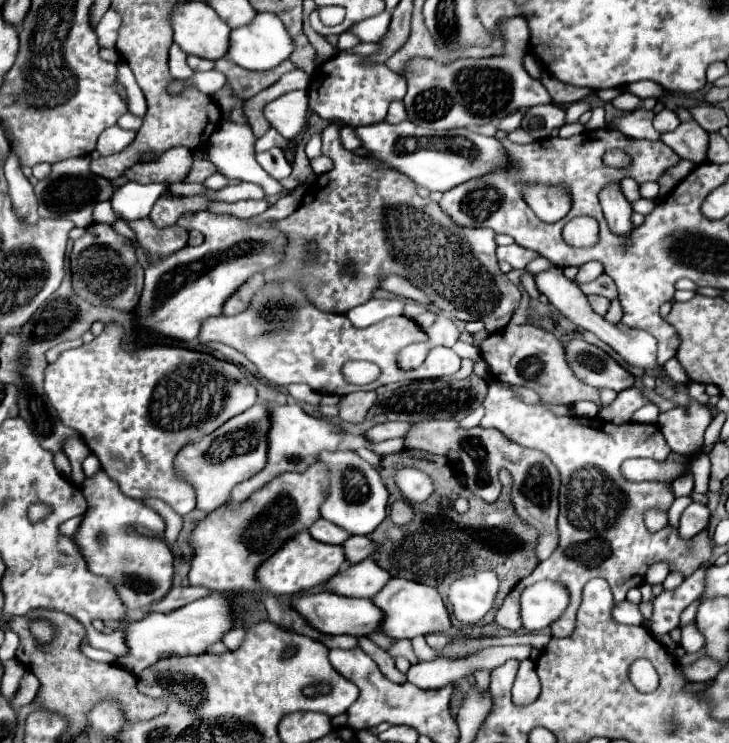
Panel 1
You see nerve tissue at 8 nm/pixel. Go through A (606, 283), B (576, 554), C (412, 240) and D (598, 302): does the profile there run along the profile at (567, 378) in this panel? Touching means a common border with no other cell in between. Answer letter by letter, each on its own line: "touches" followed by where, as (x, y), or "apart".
A: apart
B: touches (500, 381)
C: touches (501, 329)
D: apart

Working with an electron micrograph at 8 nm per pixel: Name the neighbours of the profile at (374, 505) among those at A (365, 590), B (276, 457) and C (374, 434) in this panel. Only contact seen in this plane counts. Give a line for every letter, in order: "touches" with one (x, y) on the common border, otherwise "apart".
A: apart
B: touches (333, 450)
C: apart

